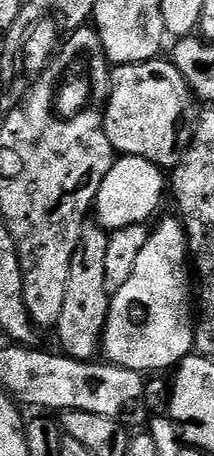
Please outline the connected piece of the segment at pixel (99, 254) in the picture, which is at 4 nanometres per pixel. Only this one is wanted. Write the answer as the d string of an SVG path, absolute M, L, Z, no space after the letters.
M96 223L86 224L81 233L81 245L71 255L71 271L67 271L67 291L63 295L63 315L59 315L55 326L57 341L60 352L67 357L74 357L76 361L92 361L98 356L101 347L101 334L105 328L107 315L109 314L109 299L111 296L111 285L109 289L109 260L110 236L106 230Z

